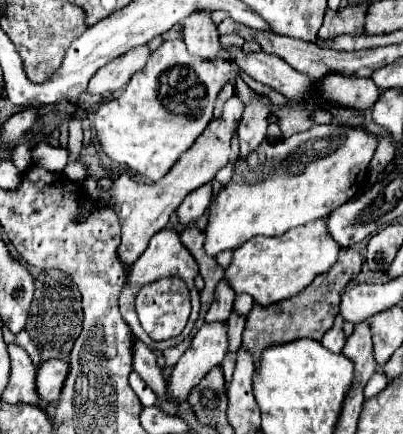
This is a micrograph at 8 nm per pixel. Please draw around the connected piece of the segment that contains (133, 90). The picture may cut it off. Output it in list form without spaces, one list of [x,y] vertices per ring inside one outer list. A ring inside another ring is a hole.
[[[181,39],[173,41],[163,41],[163,45],[151,53],[151,59],[147,61],[145,69],[133,77],[125,91],[111,101],[105,101],[99,105],[95,113],[95,131],[99,137],[99,143],[103,151],[117,163],[127,165],[135,173],[147,177],[147,181],[155,183],[163,179],[169,169],[179,161],[179,157],[191,149],[195,139],[203,133],[203,129],[209,125],[213,119],[213,103],[223,87],[223,83],[229,79],[231,73],[231,63],[223,57],[217,57],[213,61],[205,61],[201,57],[193,57]]]

